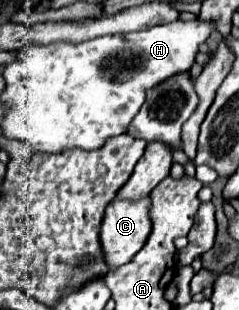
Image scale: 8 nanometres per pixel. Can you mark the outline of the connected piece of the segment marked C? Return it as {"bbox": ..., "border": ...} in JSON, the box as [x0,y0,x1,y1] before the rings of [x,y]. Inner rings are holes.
{"bbox":[101,196,151,268],"border":[[[149,196],[137,202],[113,200],[111,206],[105,210],[105,218],[101,224],[101,248],[105,250],[105,260],[111,268],[127,264],[143,246],[145,238],[149,238],[151,218],[149,218]]]}

